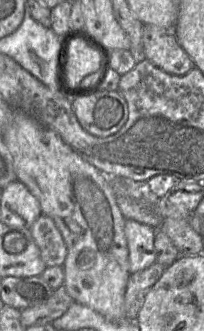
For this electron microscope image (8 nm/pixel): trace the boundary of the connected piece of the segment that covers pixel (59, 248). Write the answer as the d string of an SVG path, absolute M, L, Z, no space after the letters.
M42 213L31 226L30 232L46 266L63 266L67 247L54 221Z

